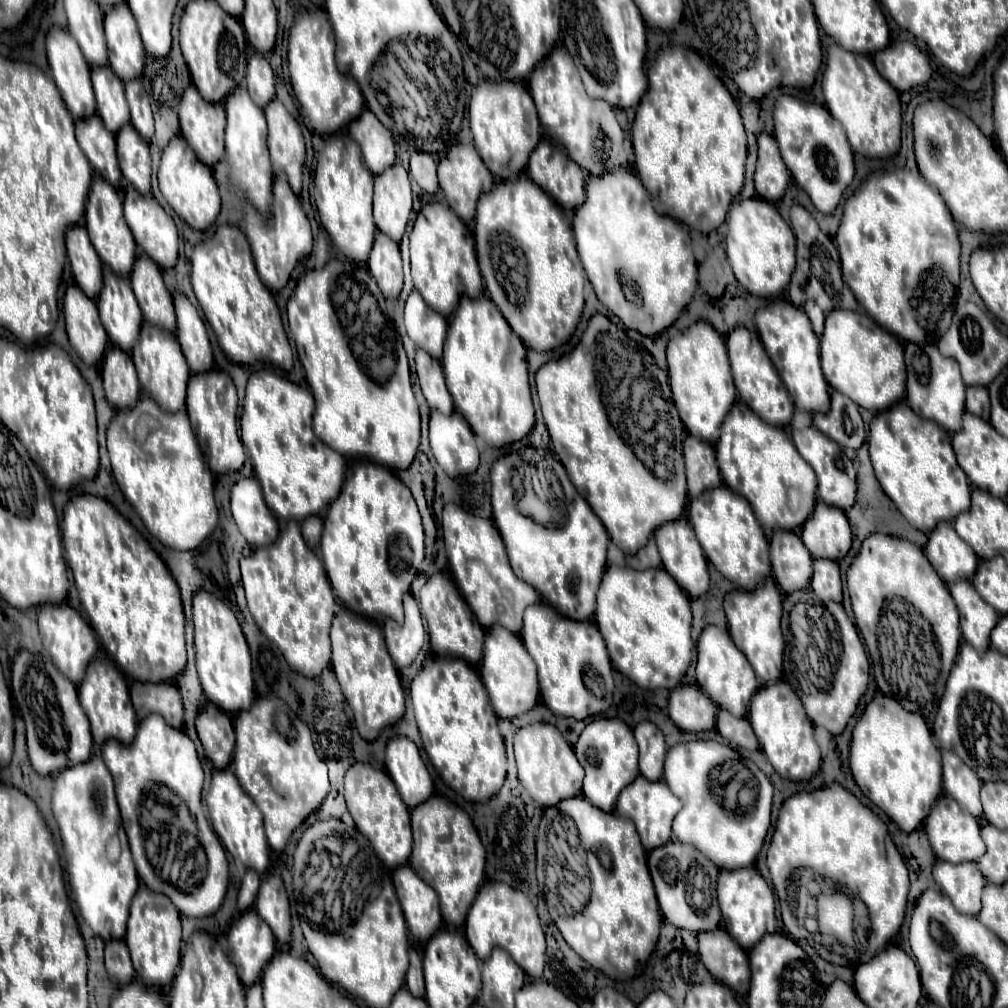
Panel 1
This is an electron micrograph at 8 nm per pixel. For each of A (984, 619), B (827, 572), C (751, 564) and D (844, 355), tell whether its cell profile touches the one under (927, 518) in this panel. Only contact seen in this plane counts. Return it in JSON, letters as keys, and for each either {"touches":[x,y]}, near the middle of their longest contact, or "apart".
{"A":"apart","B":"apart","C":"apart","D":{"touches":[888,407]}}

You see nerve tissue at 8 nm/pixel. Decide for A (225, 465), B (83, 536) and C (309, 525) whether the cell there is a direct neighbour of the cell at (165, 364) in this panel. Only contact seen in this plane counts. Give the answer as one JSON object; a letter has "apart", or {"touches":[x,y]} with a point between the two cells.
{"A":{"touches":[186,390]},"B":"apart","C":"apart"}

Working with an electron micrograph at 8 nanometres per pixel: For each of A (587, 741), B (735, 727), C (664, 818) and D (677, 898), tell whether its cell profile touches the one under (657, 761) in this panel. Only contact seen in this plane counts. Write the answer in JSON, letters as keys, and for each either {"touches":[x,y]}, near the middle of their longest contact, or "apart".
{"A":{"touches":[637,751]},"B":"apart","C":{"touches":[649,779]},"D":"apart"}

